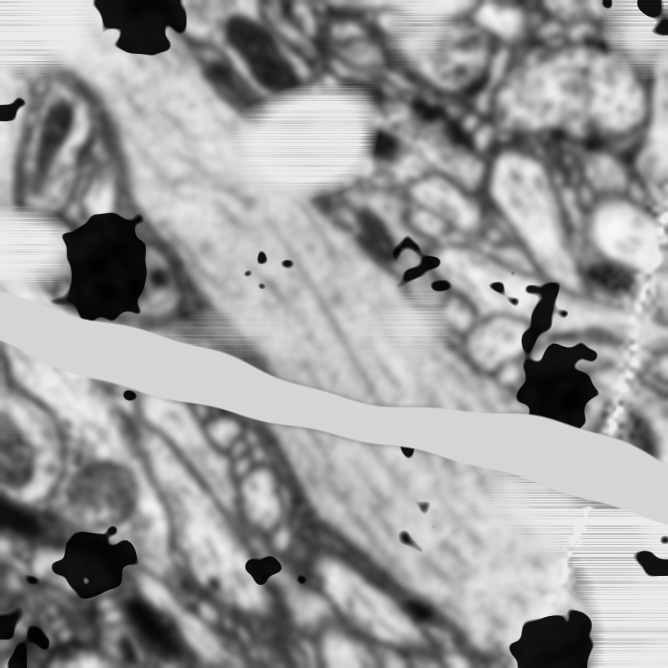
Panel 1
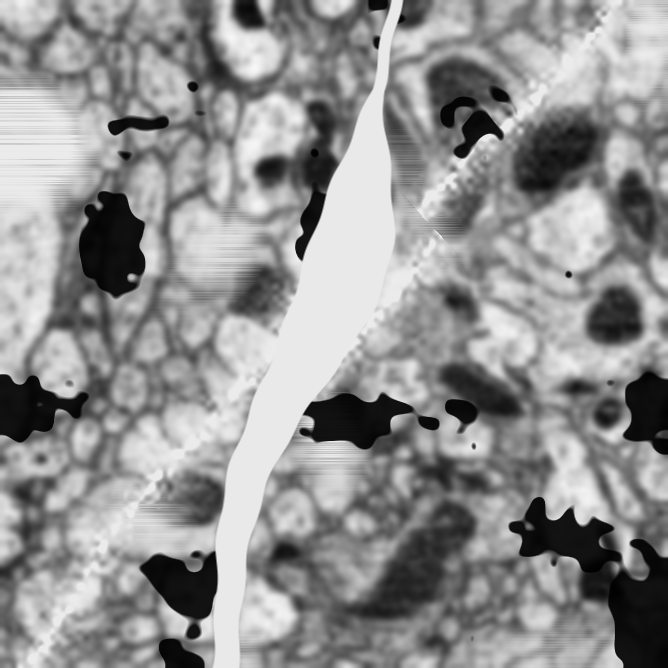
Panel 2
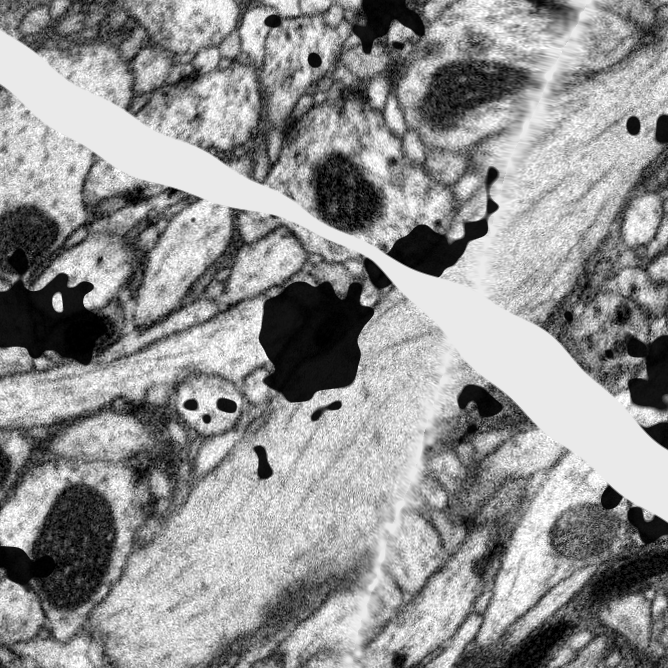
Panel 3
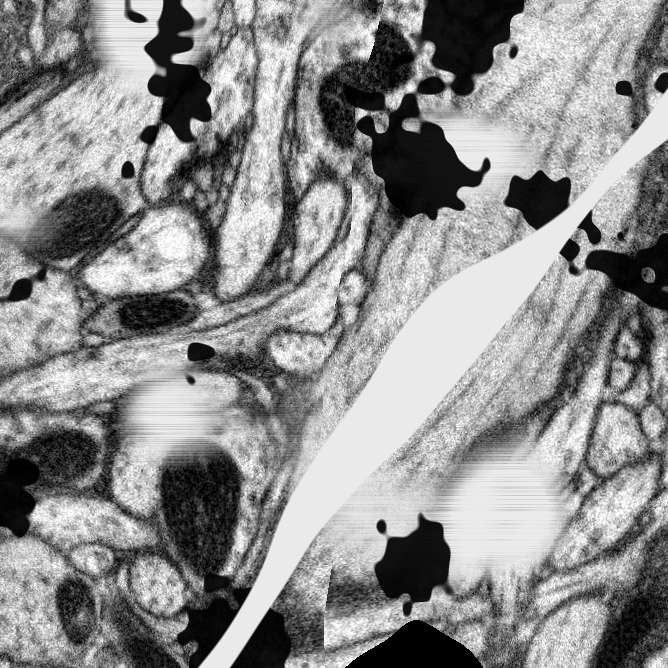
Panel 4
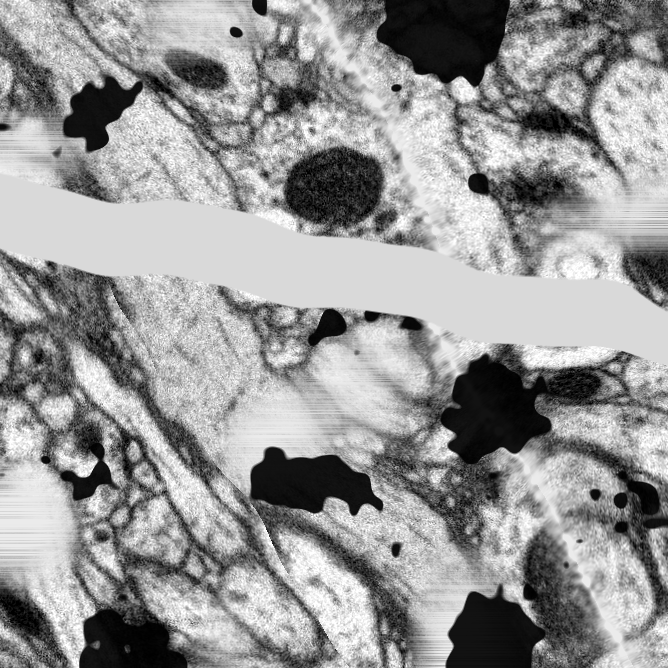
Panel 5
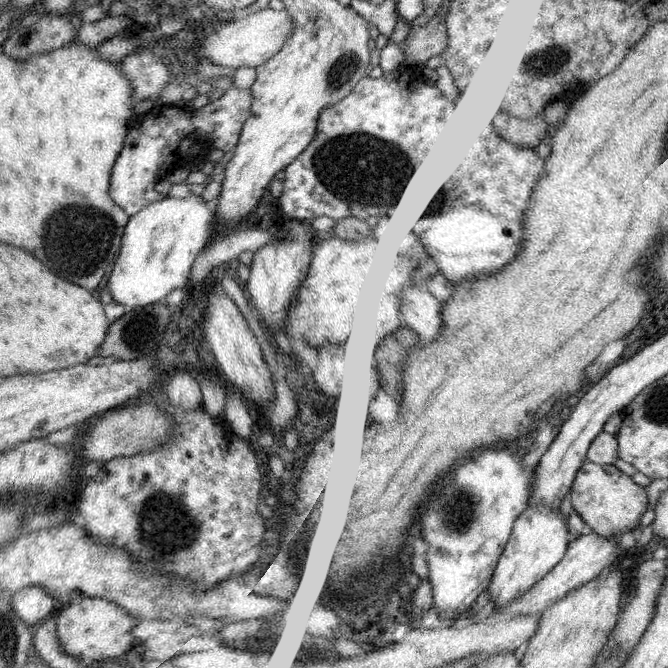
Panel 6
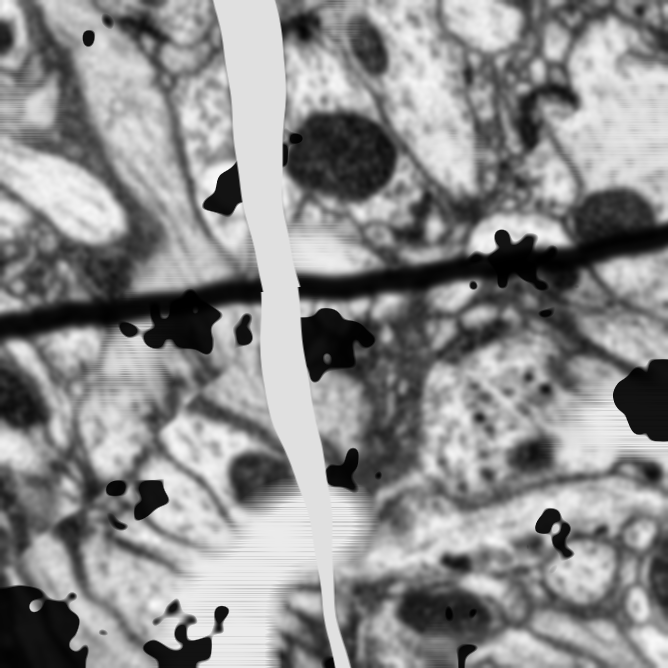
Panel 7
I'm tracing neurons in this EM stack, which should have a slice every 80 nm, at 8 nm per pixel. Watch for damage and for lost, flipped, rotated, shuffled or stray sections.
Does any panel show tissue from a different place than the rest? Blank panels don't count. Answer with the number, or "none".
2

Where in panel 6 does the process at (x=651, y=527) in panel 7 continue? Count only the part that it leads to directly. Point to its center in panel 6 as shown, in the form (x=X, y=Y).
(x=34, y=606)

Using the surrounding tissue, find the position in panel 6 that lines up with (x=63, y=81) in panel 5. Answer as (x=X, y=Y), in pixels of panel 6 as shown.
(x=657, y=148)

